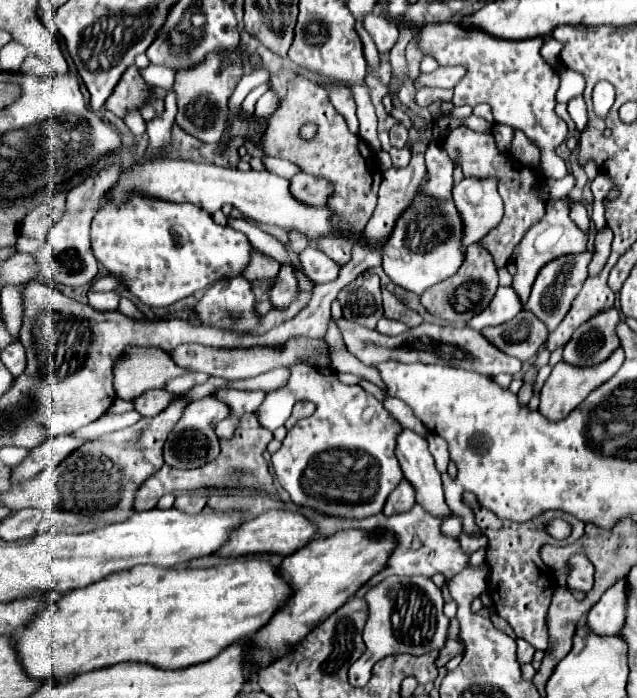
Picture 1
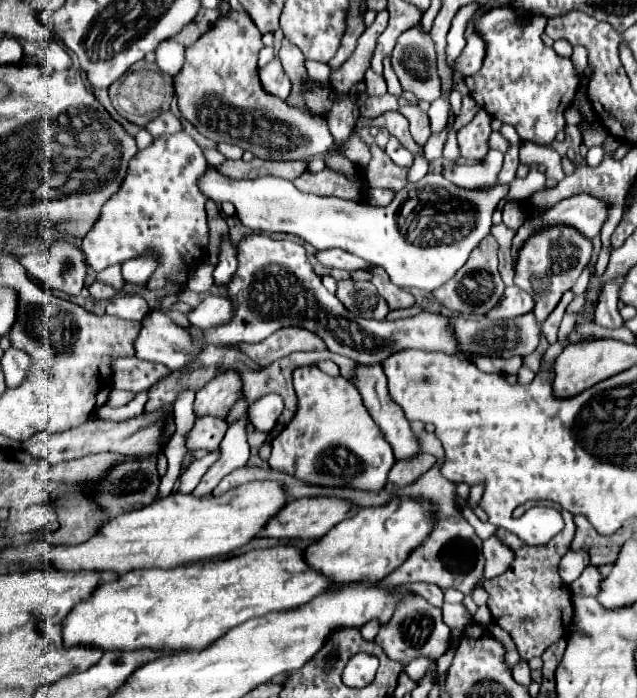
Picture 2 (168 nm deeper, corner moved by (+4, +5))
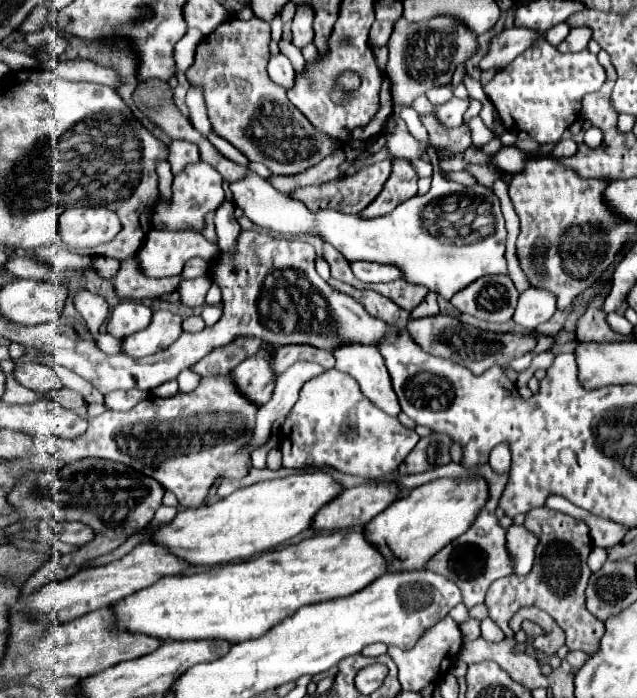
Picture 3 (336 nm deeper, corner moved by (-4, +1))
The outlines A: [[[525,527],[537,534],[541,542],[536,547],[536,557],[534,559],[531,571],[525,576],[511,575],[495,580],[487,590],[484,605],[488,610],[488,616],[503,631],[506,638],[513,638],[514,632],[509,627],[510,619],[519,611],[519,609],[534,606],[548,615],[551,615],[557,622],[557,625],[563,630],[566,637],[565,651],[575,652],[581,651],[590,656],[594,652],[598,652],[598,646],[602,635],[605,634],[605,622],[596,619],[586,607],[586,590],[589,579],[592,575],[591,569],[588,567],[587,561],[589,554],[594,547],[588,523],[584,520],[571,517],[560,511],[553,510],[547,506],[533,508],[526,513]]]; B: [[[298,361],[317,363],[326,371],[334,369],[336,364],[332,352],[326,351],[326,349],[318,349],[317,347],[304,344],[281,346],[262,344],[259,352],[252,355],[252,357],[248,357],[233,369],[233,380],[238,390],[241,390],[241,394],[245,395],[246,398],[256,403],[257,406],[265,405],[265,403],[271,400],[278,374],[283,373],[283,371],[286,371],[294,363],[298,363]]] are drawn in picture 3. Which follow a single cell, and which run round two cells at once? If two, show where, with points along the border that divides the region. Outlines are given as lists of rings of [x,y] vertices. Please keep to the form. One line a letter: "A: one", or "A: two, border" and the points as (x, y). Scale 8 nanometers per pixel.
A: one
B: two, border (274, 346), (269, 354), (269, 361), (273, 369), (278, 373)

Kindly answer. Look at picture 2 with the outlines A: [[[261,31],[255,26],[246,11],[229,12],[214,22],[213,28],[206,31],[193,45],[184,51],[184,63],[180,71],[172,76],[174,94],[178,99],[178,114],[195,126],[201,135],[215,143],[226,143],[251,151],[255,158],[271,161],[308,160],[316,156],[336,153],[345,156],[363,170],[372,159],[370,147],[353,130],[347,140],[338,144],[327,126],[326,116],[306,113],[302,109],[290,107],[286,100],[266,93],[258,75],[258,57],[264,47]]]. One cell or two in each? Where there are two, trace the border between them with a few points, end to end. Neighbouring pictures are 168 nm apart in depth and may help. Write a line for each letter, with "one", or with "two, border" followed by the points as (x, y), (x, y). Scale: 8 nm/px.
A: one

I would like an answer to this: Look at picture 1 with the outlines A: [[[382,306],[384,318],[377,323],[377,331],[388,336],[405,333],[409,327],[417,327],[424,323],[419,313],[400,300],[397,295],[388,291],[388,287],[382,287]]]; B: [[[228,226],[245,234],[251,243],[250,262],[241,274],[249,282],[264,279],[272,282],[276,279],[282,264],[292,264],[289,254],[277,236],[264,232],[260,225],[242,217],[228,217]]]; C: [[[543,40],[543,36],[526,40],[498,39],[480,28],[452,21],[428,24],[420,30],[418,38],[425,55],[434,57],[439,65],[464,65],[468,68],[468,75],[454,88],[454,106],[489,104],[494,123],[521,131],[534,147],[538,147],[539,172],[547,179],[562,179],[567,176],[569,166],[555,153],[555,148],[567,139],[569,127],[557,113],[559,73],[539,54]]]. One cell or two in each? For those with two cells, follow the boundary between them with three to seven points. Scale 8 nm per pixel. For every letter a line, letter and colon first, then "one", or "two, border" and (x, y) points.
A: two, border (384, 317), (397, 319), (409, 326)
B: two, border (252, 248), (255, 247), (281, 264)
C: one

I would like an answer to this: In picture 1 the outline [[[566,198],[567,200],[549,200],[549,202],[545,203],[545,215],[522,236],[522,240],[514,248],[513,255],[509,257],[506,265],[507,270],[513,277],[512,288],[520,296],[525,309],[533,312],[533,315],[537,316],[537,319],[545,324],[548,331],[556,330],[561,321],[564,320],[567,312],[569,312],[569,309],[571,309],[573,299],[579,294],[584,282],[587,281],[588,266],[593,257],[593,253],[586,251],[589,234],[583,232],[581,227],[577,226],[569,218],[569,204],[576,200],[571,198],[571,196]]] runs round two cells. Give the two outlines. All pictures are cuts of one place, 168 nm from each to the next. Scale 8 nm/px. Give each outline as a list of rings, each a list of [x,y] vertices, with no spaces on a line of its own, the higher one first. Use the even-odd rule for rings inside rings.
[[[571,196],[566,198],[567,200],[549,200],[545,203],[545,215],[522,236],[522,240],[514,248],[513,255],[509,257],[506,267],[513,277],[512,288],[515,289],[523,303],[528,300],[534,280],[542,265],[564,254],[578,254],[587,249],[589,234],[583,232],[581,227],[569,218],[569,204],[576,200]]]
[[[583,251],[578,254],[564,254],[546,262],[534,280],[530,296],[524,302],[525,309],[533,312],[537,319],[545,324],[548,331],[556,330],[564,320],[575,296],[579,294],[581,287],[588,278],[588,266],[591,263],[593,253]]]

